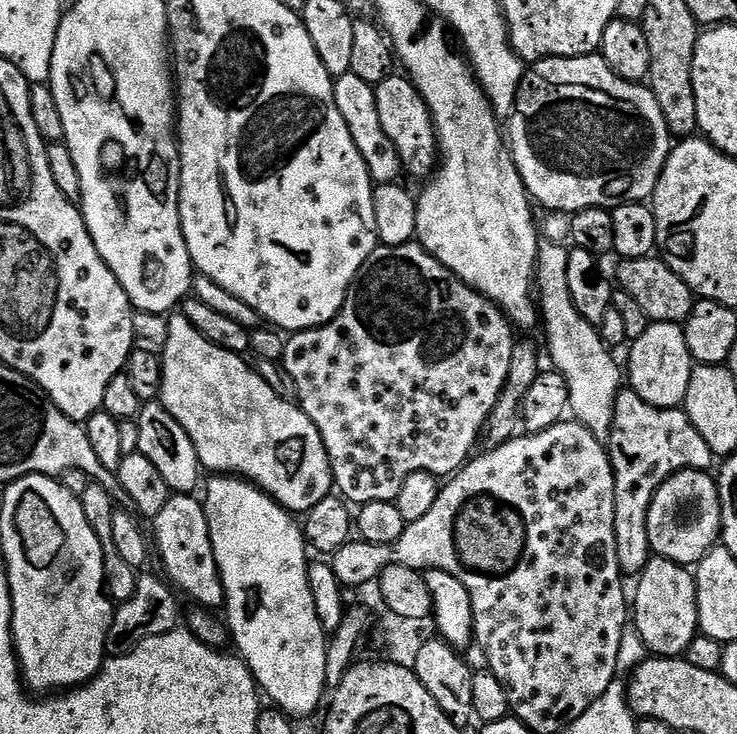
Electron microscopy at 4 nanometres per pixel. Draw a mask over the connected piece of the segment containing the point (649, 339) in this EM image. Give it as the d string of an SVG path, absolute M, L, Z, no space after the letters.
M649 323L642 338L631 341L626 364L626 380L631 391L637 392L648 404L656 408L680 408L690 386L690 374L694 361L690 346L686 346L686 334L680 324Z

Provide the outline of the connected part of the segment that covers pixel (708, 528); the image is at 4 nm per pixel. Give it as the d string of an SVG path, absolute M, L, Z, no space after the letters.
M707 471L675 472L654 494L652 505L648 511L648 533L650 546L656 556L665 556L675 564L695 566L701 558L717 543L720 530L720 495L716 489L715 479Z

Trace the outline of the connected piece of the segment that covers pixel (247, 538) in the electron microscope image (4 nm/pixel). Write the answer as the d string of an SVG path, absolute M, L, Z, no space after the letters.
M216 474L211 477L208 484L208 493L202 496L204 513L208 519L208 529L210 530L210 542L214 550L216 565L220 571L220 577L224 583L224 599L226 601L226 623L230 633L231 643L236 644L235 651L239 653L245 664L252 672L252 677L257 685L262 689L263 695L268 696L273 705L282 712L287 712L289 717L308 716L320 704L320 699L324 696L324 688L329 687L326 678L326 650L328 649L329 637L326 635L322 622L318 622L318 610L315 609L314 594L311 593L311 582L308 580L308 568L310 565L310 549L304 539L304 529L298 523L297 517L280 505L277 500L272 500L262 489L257 488L248 480L242 480L235 474Z

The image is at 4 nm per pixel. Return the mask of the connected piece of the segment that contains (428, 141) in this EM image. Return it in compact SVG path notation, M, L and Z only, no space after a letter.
M404 74L387 76L382 83L375 85L375 90L378 118L382 118L382 130L386 130L390 142L394 142L398 150L401 169L407 175L409 172L412 176L431 177L438 164L438 145L432 115L421 98L420 91Z

